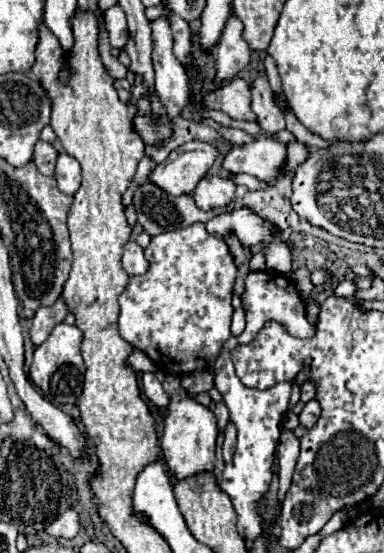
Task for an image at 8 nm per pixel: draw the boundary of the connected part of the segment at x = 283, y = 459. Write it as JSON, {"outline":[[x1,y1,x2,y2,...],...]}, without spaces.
{"outline":[[284,428,280,434,280,444,276,450,278,456,278,466,280,466,280,488,278,488,278,502,282,504,288,488,290,488,290,480,292,480,292,472,294,472,294,464,298,458,298,444,300,440,294,436,294,430]]}

